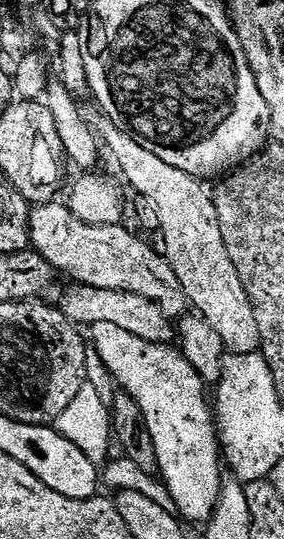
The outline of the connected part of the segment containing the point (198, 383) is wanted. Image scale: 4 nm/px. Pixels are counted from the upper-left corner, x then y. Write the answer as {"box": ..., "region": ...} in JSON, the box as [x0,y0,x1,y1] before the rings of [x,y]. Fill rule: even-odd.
{"box":[89,323,225,521],"region":[[[97,323],[90,326],[89,341],[94,352],[95,349],[99,352],[99,357],[103,360],[100,362],[109,373],[114,374],[116,382],[141,407],[149,431],[153,435],[159,460],[158,472],[169,495],[172,496],[178,514],[185,521],[210,521],[219,502],[219,493],[223,490],[225,474],[219,470],[219,433],[215,430],[215,417],[211,414],[210,403],[203,398],[205,383],[193,367],[193,363],[189,363],[189,359],[185,359],[178,348],[167,343],[158,345],[145,339],[137,339],[137,335],[129,335],[129,331],[121,331],[121,327],[113,323]]]}

